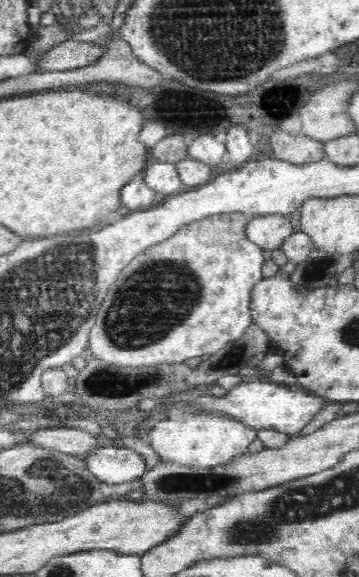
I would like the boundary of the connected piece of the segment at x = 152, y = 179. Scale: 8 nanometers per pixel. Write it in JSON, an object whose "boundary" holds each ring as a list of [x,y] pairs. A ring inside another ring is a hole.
{"boundary":[[[152,160],[147,165],[144,180],[151,189],[166,197],[179,193],[184,185],[176,164],[163,160]]]}

